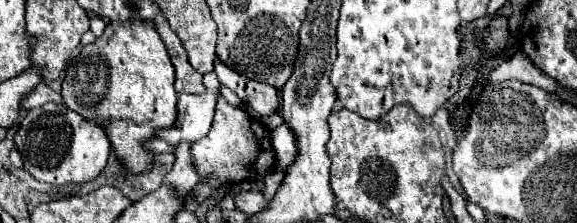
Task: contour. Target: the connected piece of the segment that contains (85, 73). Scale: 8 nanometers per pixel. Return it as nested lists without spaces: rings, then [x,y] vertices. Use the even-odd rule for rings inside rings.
[[[131,19],[131,23],[109,23],[99,39],[83,47],[83,51],[65,71],[61,95],[65,105],[85,119],[95,121],[95,117],[99,117],[101,121],[105,121],[103,125],[109,133],[117,157],[131,173],[141,173],[151,169],[151,153],[141,147],[141,141],[153,137],[155,129],[171,127],[175,123],[177,93],[173,89],[173,83],[175,71],[171,67],[167,47],[163,47],[163,39],[159,39],[159,33],[155,31],[155,27],[151,27],[151,23],[143,23],[143,19]]]

